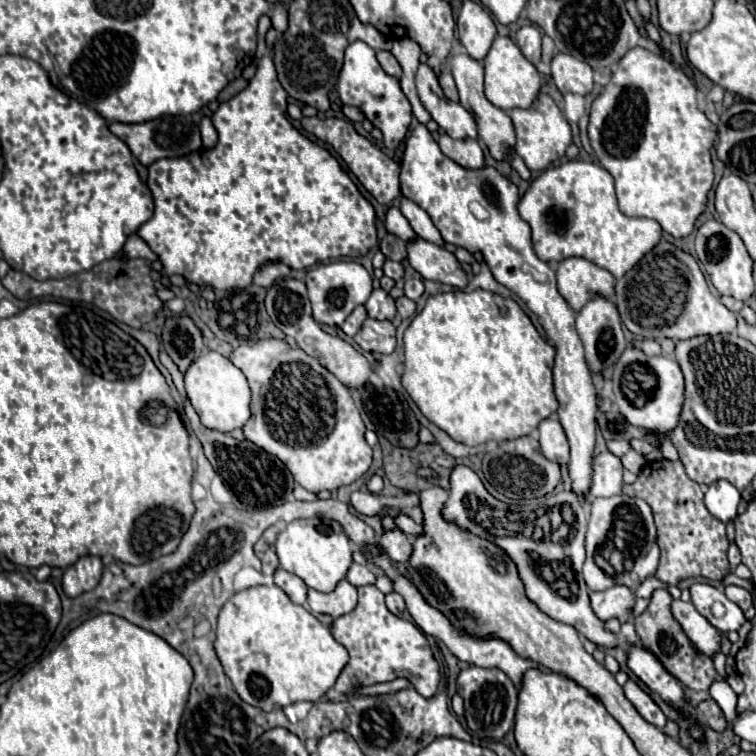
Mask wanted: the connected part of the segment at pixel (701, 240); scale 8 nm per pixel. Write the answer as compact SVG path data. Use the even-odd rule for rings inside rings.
M712 218L704 222L696 230L696 240L694 248L698 254L698 260L702 262L704 270L710 276L710 282L722 296L732 296L736 300L748 300L754 294L754 280L752 280L752 258L748 256L744 244L740 244L740 236L720 224L720 220Z

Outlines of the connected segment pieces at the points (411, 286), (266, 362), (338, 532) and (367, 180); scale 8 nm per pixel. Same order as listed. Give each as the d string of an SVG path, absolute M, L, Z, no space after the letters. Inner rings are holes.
M408 278L408 280L406 280L406 284L404 284L404 294L406 294L410 300L418 300L418 298L422 296L422 292L424 292L422 280L418 280L418 278Z
M264 338L254 344L234 348L230 360L244 372L252 392L252 416L242 428L246 440L256 444L258 448L264 448L268 454L278 456L300 486L310 492L332 492L344 484L352 484L368 472L372 464L372 448L364 440L366 426L360 418L360 412L348 388L344 388L344 384L340 384L340 380L336 380L336 376L332 376L332 372L328 372L316 358L308 356L300 348L290 346L286 340Z
M326 518L290 522L288 528L276 538L276 554L284 570L300 576L308 588L320 592L330 592L346 576L352 564L352 550L346 532L340 524Z
M302 118L302 128L310 134L314 134L318 140L330 144L338 156L346 162L346 166L352 170L352 174L356 174L356 178L360 180L360 184L380 202L380 204L388 204L392 200L396 200L400 196L400 164L394 162L390 156L386 156L378 146L374 146L368 138L360 136L356 132L356 128L348 122L348 120L340 120L340 118Z

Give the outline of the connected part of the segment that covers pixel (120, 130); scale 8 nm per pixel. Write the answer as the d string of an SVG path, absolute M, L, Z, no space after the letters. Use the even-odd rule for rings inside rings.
M162 116L162 118L150 120L150 122L142 122L142 124L114 122L114 124L110 124L110 130L112 130L112 134L116 134L120 140L124 140L128 144L132 154L144 166L150 166L152 162L156 162L160 158L188 156L188 154L192 154L192 152L202 148L200 128L192 120L188 120L186 116Z

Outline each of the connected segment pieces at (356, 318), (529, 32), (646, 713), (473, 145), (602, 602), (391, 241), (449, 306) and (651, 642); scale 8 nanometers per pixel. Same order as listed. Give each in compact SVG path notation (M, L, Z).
M356 306L354 310L352 310L352 314L344 320L344 324L340 326L348 336L354 336L356 332L358 332L358 328L360 328L360 324L364 322L364 318L366 318L366 308L364 306Z
M522 26L522 28L518 30L516 44L518 44L518 48L522 50L522 54L524 54L534 66L538 66L538 62L540 62L540 44L542 44L542 36L540 36L538 28L536 28L536 26Z
M628 680L628 682L624 684L624 694L628 696L628 700L636 706L636 710L638 710L650 724L654 724L654 726L658 726L658 728L664 728L664 724L668 722L666 714L660 710L660 706L658 706L636 682Z
M442 134L438 138L438 146L448 158L452 158L462 168L478 170L484 166L484 154L476 140L454 140L448 134Z
M614 586L604 592L590 592L590 604L594 614L600 620L618 618L620 622L628 620L628 610L634 606L634 592L626 586Z
M386 234L386 236L382 238L380 250L382 250L382 254L384 254L386 258L398 260L398 262L404 262L406 256L408 256L408 252L406 252L406 242L400 240L400 238L394 236L394 234Z
M474 290L474 292L444 292L444 294L434 294L426 300L426 306L420 314L414 316L410 326L404 332L404 374L400 378L402 386L414 400L414 404L420 408L420 412L438 428L448 432L454 440L460 440L462 444L468 446L478 446L488 440L514 440L520 436L528 436L532 430L538 428L540 420L548 418L556 410L556 396L552 392L552 364L554 364L554 348L538 334L530 318L522 312L522 308L512 300L512 298L502 298L498 294L486 292L486 290Z
M662 588L654 590L650 606L640 616L634 618L636 632L640 636L642 646L646 650L650 650L674 678L678 678L690 690L706 692L710 688L710 684L716 680L714 662L712 662L712 658L704 656L702 652L696 652L696 646L688 640L688 636L684 634L684 630L680 628L680 624L672 616L670 602L672 602L672 596L666 590L662 590Z

